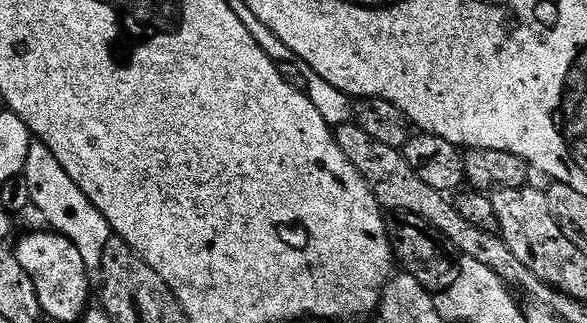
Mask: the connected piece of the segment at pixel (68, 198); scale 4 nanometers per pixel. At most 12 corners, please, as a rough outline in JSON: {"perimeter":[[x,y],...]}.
{"perimeter":[[32,142],[23,176],[87,271],[102,273],[113,233],[101,210]]}

